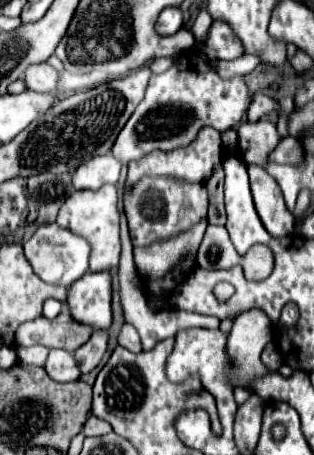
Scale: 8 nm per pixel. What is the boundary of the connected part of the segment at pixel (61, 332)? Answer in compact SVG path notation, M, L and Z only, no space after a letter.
M64 306L56 320L48 320L40 316L32 322L22 324L18 330L18 342L22 346L42 344L48 348L64 348L68 352L74 352L76 348L88 342L90 334L92 334L92 328L76 322L68 306Z

